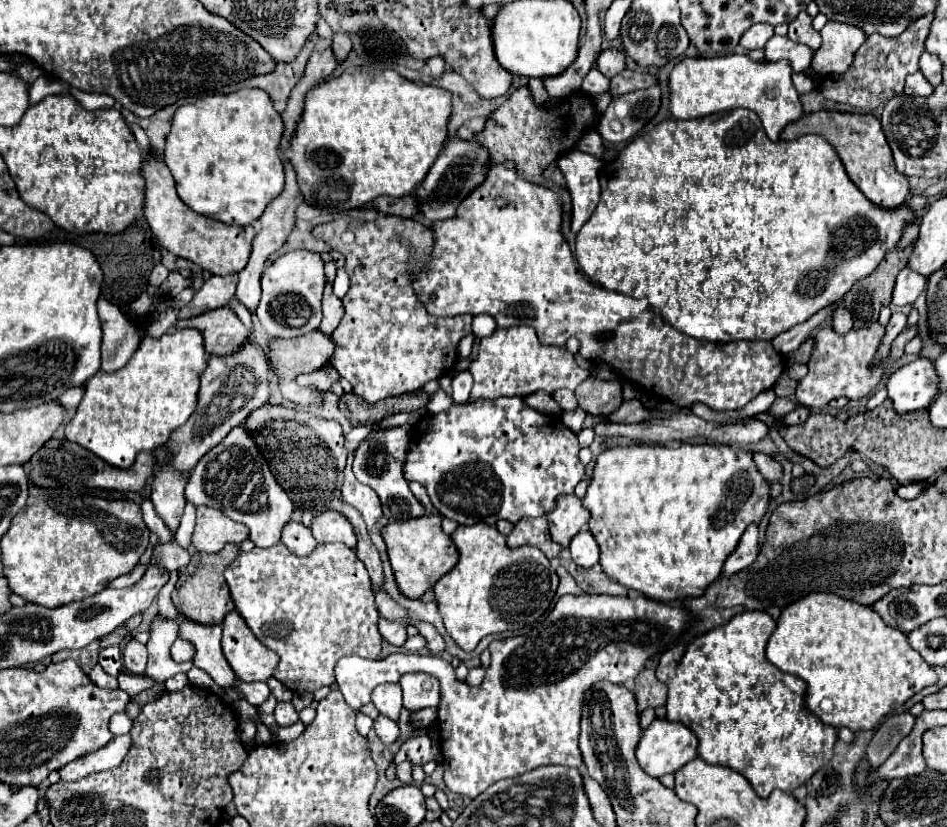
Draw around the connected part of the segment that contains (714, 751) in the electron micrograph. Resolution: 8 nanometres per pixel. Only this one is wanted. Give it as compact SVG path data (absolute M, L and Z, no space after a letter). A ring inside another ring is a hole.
M747 611L747 613L739 613L735 617L731 617L725 625L721 627L715 627L711 629L709 633L703 633L701 637L693 639L691 643L687 645L675 645L671 649L667 649L661 657L659 657L659 665L655 669L657 673L657 679L663 681L667 687L669 687L669 699L667 699L667 719L669 721L677 721L677 723L683 723L685 727L689 727L697 739L699 739L699 757L711 765L723 765L723 767L731 767L733 771L741 773L745 779L749 779L749 783L753 785L753 789L757 791L759 797L769 797L773 789L781 789L781 791L795 791L799 785L805 785L815 771L819 771L825 763L829 763L829 759L833 757L833 745L837 741L837 731L831 727L831 725L825 725L819 717L815 717L807 707L805 707L805 689L807 685L793 677L793 675L787 675L783 671L779 671L775 665L771 665L765 657L765 645L767 645L767 639L769 635L775 631L775 621L771 619L769 613L765 611Z

